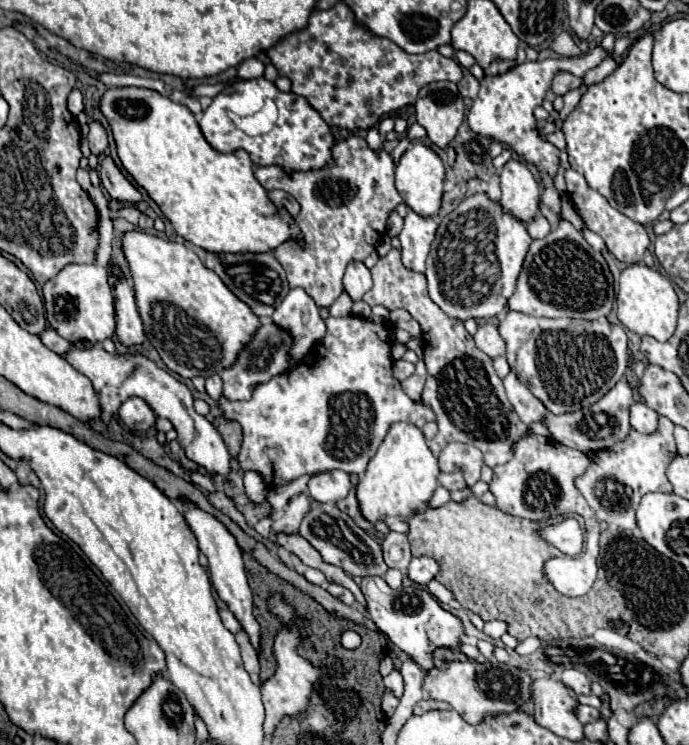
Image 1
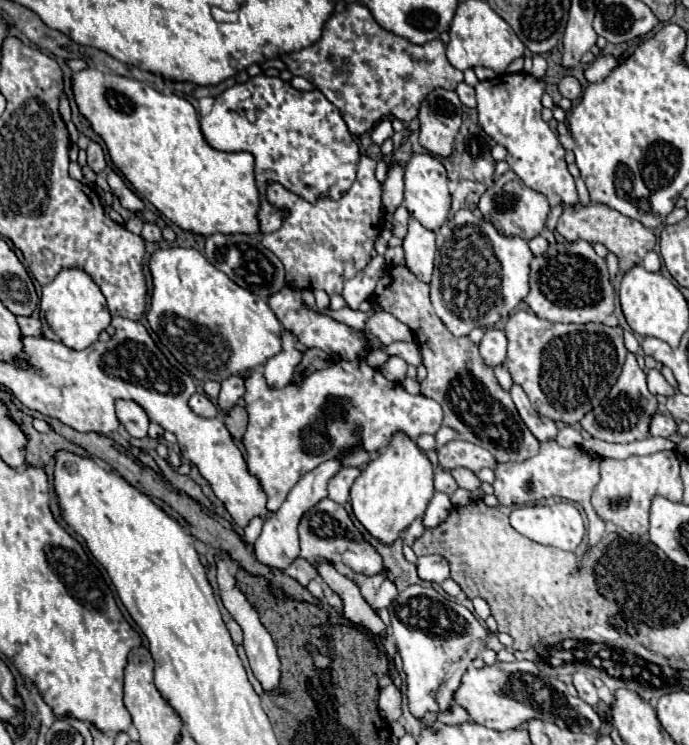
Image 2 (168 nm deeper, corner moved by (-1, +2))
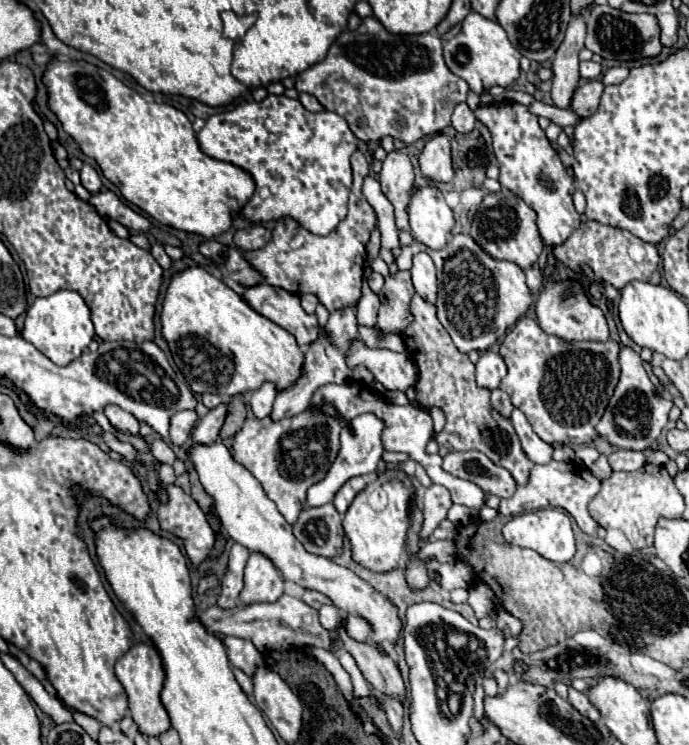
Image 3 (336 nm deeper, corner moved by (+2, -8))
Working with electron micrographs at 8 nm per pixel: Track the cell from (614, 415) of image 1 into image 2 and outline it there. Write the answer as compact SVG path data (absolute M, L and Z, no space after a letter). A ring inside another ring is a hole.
M629 353L617 383L611 387L609 395L599 403L599 407L595 407L591 413L583 417L581 427L595 439L603 439L609 443L631 443L637 439L645 439L649 435L649 421L655 411L657 397L647 391L645 373L639 369L635 355Z

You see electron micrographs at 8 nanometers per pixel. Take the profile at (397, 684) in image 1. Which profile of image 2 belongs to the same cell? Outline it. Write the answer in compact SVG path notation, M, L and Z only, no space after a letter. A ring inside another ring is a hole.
M393 683L379 695L379 713L387 721L397 721L401 717L401 689Z

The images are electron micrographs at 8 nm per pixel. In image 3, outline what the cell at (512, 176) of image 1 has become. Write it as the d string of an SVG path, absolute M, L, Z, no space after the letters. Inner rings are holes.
M500 189L498 193L488 193L484 197L482 205L474 215L470 237L494 259L512 261L520 269L532 267L544 249L544 243L536 227L536 213L508 189Z

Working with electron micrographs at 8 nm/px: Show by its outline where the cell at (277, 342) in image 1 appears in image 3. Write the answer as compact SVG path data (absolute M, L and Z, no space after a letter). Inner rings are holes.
M218 405L214 409L208 411L208 415L204 419L198 421L198 425L192 431L192 441L198 445L212 445L218 439L218 433L222 429L226 417L226 405Z

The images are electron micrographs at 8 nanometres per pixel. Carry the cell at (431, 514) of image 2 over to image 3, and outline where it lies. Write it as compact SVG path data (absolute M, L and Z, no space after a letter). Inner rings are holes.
M444 519L444 521L436 527L436 531L432 533L432 537L434 537L434 539L454 539L454 537L456 537L456 531L458 531L458 529L456 529L448 519Z

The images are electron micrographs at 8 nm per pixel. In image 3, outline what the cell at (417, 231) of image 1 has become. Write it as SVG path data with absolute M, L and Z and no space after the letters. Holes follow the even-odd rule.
M416 253L412 259L412 283L416 293L428 301L428 303L436 303L436 295L438 295L438 281L436 281L436 269L432 259L426 253Z

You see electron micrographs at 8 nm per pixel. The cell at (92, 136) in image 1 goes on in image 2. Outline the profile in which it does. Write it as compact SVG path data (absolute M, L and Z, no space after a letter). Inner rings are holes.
M91 141L89 147L87 147L87 163L89 163L89 167L91 167L95 173L103 171L105 165L107 165L107 163L105 163L103 149L101 149L101 145L99 145L97 141Z

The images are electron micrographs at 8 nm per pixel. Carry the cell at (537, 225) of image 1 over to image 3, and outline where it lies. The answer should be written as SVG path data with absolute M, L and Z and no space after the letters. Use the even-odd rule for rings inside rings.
M534 265L534 267L530 267L528 271L526 271L526 285L530 287L530 291L532 293L538 293L540 291L540 287L542 287L542 275L540 275L540 271L538 271L538 267Z

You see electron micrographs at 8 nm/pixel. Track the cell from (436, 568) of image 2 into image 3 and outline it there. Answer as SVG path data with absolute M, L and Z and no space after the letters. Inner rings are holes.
M462 559L454 561L454 563L442 563L436 565L436 571L440 575L438 585L446 591L452 591L456 587L470 587L472 579L474 579L474 571L468 563L464 563Z

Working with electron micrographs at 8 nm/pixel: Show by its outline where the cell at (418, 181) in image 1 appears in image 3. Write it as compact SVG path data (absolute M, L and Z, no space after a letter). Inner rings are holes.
M436 187L416 189L408 205L408 215L414 241L430 249L446 247L454 227L454 215Z

